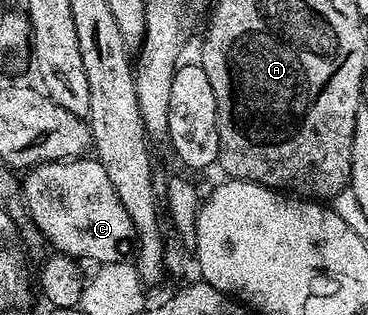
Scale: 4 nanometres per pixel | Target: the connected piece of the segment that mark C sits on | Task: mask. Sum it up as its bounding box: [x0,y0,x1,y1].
[22,156,133,264]

